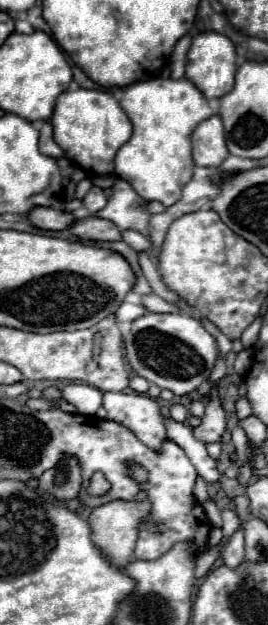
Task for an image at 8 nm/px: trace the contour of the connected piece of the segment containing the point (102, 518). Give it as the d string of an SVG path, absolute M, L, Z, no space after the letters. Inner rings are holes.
M139 491L137 497L131 499L131 501L115 499L111 503L105 503L105 505L93 509L91 515L89 515L89 523L91 523L91 529L93 529L95 545L99 545L99 549L103 549L103 553L107 557L111 557L111 561L115 561L115 565L125 567L131 561L135 541L137 541L137 533L139 533L139 525L149 515L149 511L151 511L151 503L147 499L145 491Z

